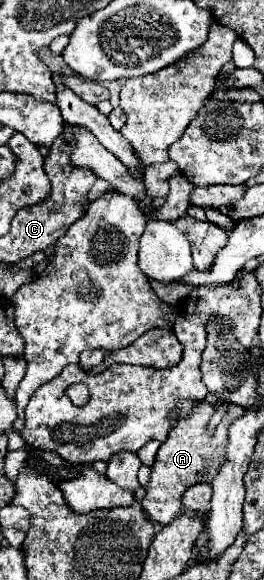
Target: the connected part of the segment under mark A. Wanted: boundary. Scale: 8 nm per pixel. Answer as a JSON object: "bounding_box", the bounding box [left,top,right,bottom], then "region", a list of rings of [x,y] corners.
{"bounding_box":[140,402,244,526],"region":[[[210,402],[196,404],[190,418],[178,420],[178,424],[168,434],[168,440],[158,448],[156,462],[152,464],[152,472],[150,472],[150,482],[146,486],[146,496],[140,502],[140,506],[144,508],[144,512],[148,514],[148,518],[152,522],[164,526],[184,510],[182,494],[186,492],[186,488],[200,482],[200,472],[204,472],[204,468],[208,468],[206,482],[210,484],[210,478],[216,476],[216,472],[220,470],[220,464],[224,464],[224,444],[228,444],[228,438],[226,438],[228,420],[236,420],[236,416],[240,416],[240,412],[244,412],[244,408],[240,408],[236,404],[228,404],[228,416],[224,416],[224,420],[216,428],[214,436],[208,436],[204,432],[204,424],[208,424],[208,416],[212,416]]]}

